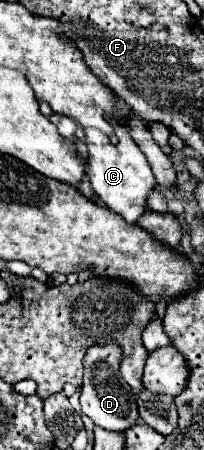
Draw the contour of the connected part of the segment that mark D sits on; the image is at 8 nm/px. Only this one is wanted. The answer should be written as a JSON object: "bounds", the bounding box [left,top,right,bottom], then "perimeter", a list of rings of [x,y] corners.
{"bounds":[81,343,139,431],"perimeter":[[[105,343],[105,345],[93,345],[87,349],[85,359],[83,359],[83,385],[81,385],[81,411],[99,427],[109,429],[109,431],[127,431],[135,423],[139,423],[139,413],[137,405],[133,401],[131,387],[123,381],[119,373],[123,351],[117,343]]]}

